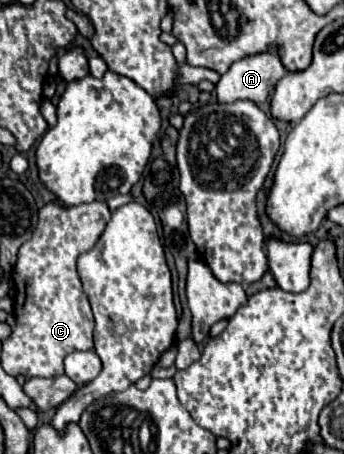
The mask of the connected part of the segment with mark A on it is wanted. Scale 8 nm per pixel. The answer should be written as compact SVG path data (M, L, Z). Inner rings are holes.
M261 52L253 56L245 56L231 64L231 68L221 76L219 84L215 86L219 102L235 102L235 100L251 100L251 102L265 102L269 92L275 88L275 82L279 82L287 74L287 68L283 66L279 54L275 52Z

